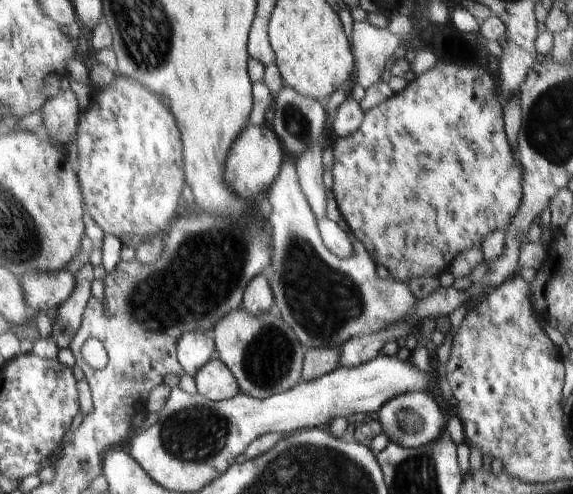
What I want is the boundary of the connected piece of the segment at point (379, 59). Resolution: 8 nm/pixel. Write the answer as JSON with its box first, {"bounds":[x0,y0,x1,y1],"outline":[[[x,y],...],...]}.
{"bounds":[351,19,403,90],"outline":[[[366,19],[353,20],[352,27],[351,39],[357,61],[356,83],[366,90],[387,77],[385,62],[401,53],[403,39],[393,35],[387,28],[373,26]]]}

